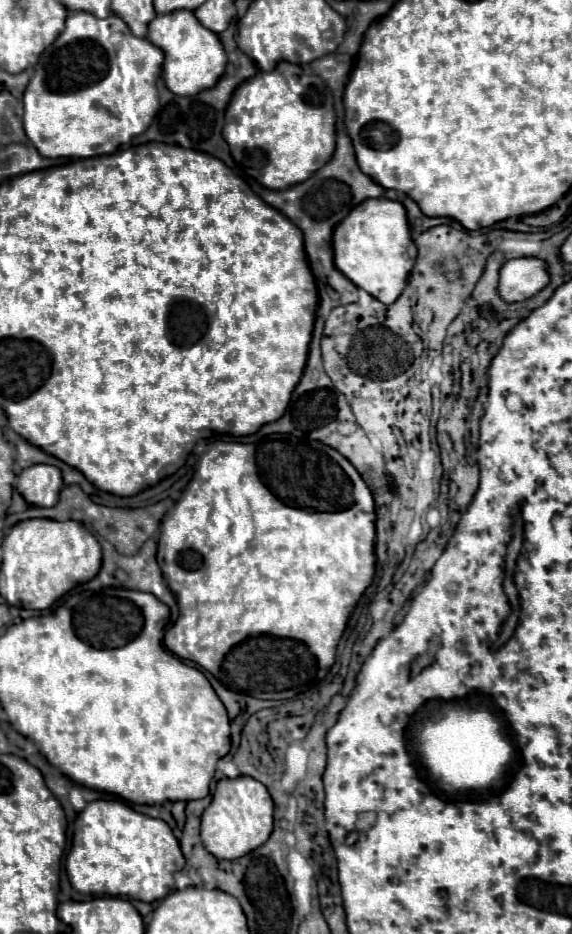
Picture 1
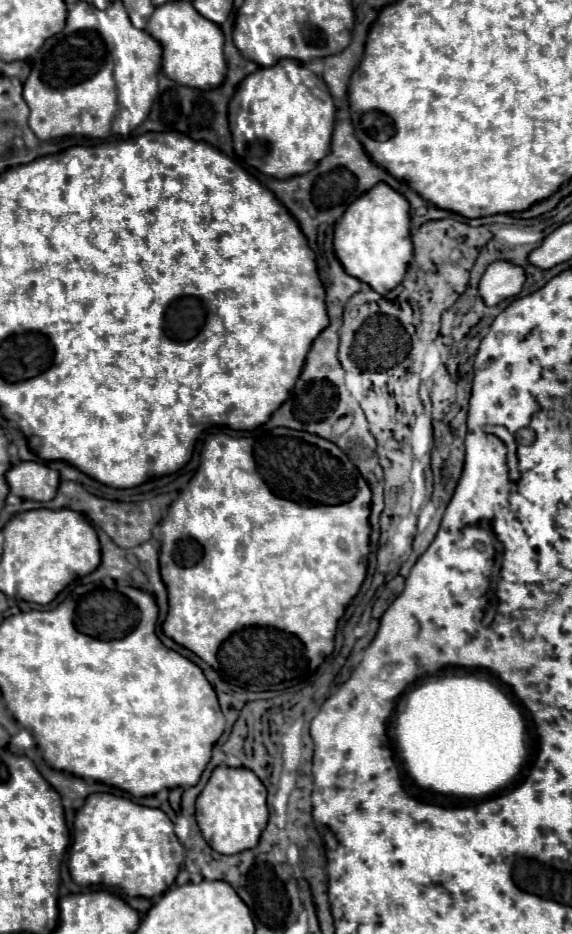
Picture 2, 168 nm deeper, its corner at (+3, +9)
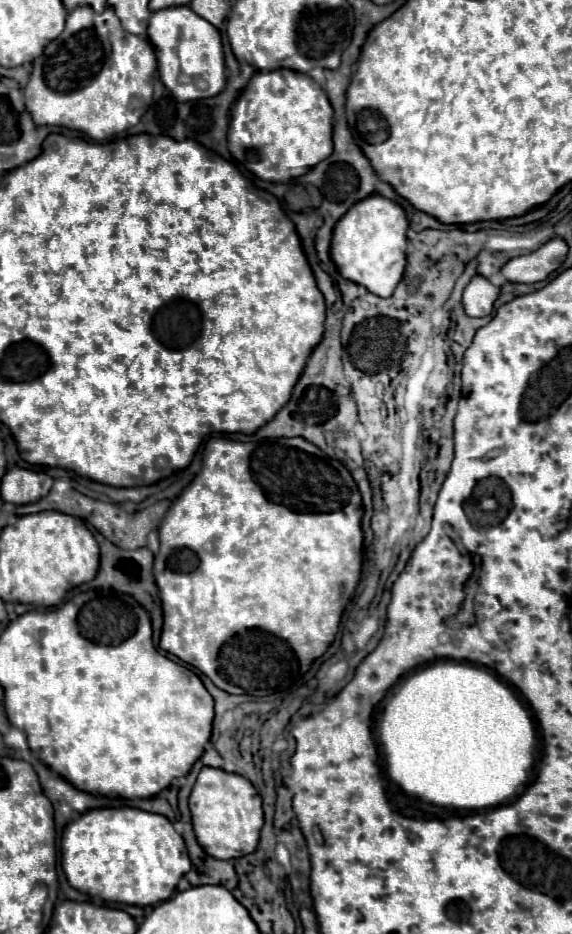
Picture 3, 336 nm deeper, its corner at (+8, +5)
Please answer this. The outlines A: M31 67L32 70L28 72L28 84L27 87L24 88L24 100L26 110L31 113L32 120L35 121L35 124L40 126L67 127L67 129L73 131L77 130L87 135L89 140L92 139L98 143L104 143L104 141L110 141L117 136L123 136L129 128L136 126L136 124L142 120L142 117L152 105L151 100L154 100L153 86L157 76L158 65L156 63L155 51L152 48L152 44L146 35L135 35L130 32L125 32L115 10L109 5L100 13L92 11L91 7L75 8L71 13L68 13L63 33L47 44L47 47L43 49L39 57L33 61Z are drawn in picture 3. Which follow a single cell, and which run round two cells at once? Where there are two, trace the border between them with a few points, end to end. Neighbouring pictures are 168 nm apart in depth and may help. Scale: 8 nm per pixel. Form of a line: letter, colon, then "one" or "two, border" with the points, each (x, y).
A: one

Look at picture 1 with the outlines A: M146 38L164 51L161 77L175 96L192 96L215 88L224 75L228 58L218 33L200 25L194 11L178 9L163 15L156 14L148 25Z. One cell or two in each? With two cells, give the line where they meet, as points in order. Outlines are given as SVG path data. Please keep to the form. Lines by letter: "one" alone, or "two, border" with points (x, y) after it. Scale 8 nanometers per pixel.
A: one

